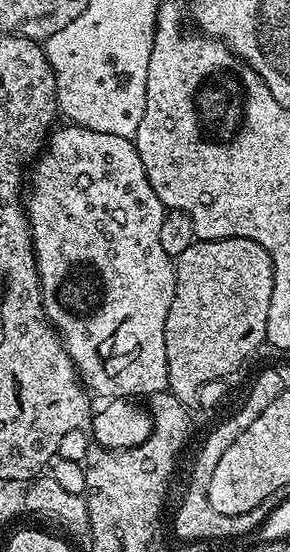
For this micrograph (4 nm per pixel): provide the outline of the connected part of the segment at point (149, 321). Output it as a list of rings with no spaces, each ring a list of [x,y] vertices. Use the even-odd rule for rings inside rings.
[[[60,125],[52,133],[43,153],[34,163],[29,174],[29,193],[25,198],[27,219],[31,221],[31,237],[35,241],[35,263],[39,269],[39,287],[43,290],[43,310],[47,313],[51,325],[58,330],[64,348],[75,361],[75,369],[78,370],[83,385],[92,395],[100,394],[103,400],[135,400],[139,398],[138,394],[144,394],[144,396],[160,394],[168,389],[165,316],[169,316],[169,304],[173,304],[175,291],[175,263],[165,252],[165,248],[161,248],[161,224],[165,207],[161,204],[157,192],[153,192],[153,184],[149,182],[145,164],[141,162],[141,156],[132,139],[125,136],[109,136],[109,132],[93,132],[84,126],[65,125],[67,126]]]

